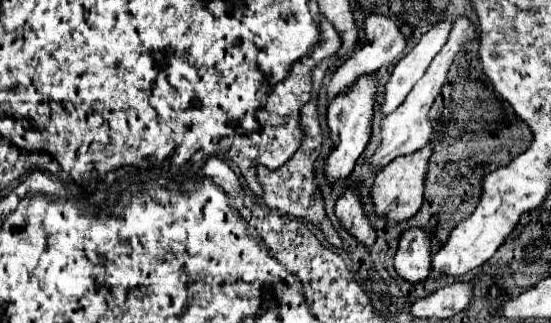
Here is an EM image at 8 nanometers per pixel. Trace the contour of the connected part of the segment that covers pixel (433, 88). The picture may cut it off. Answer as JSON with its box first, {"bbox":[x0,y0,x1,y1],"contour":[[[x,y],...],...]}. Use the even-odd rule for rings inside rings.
{"bbox":[368,17,476,169],"contour":[[[458,17],[452,25],[452,31],[450,31],[450,37],[448,37],[448,43],[442,47],[442,51],[434,57],[434,61],[430,63],[426,75],[414,85],[414,89],[408,93],[406,101],[394,111],[390,113],[388,117],[382,119],[382,139],[378,143],[378,149],[374,151],[374,155],[368,159],[370,167],[372,169],[382,169],[386,167],[394,157],[400,157],[400,155],[408,155],[408,153],[416,153],[420,151],[422,147],[426,147],[430,141],[432,141],[432,125],[428,121],[428,111],[436,99],[436,95],[440,93],[440,87],[444,85],[446,81],[446,75],[448,75],[448,69],[454,61],[454,55],[464,47],[468,45],[472,39],[476,37],[474,33],[474,25],[466,19],[466,17]]]}

